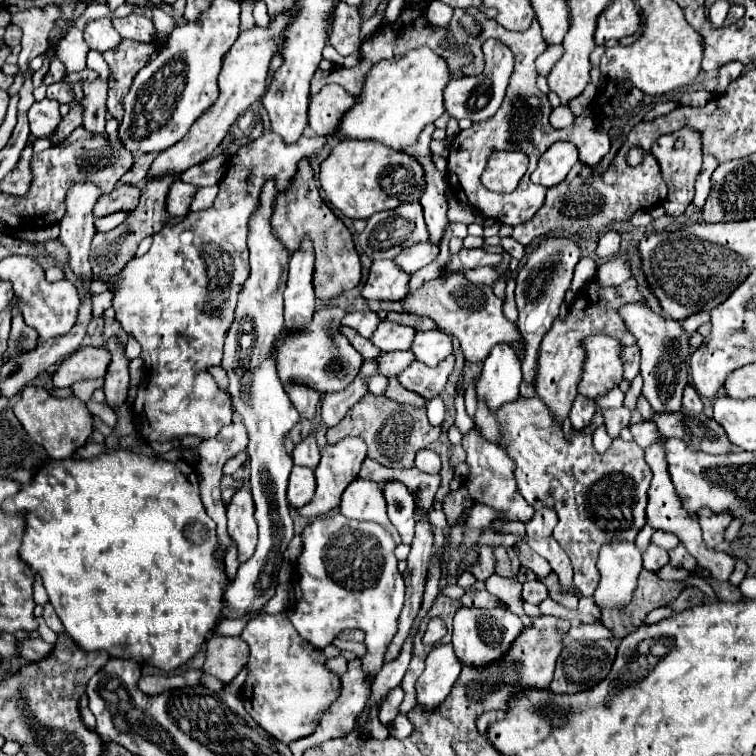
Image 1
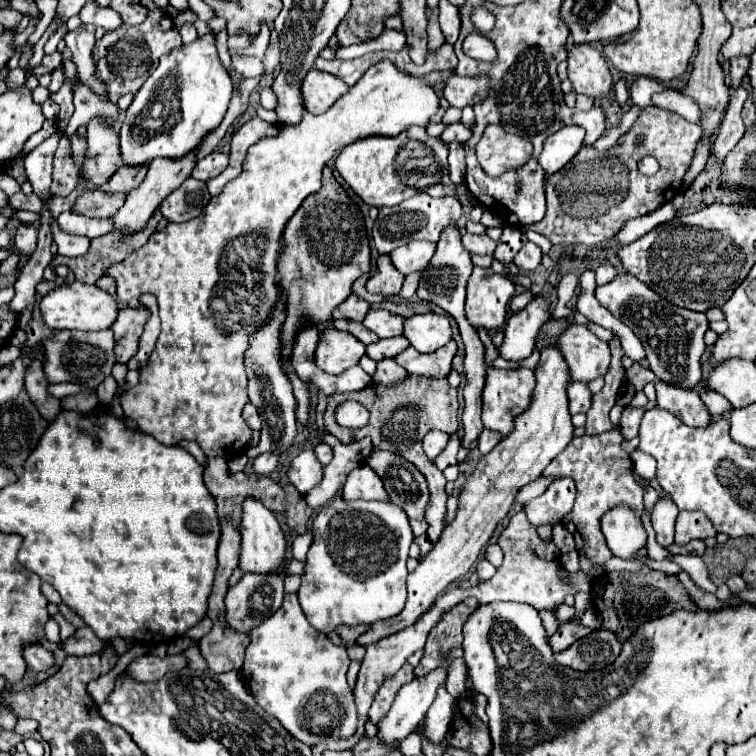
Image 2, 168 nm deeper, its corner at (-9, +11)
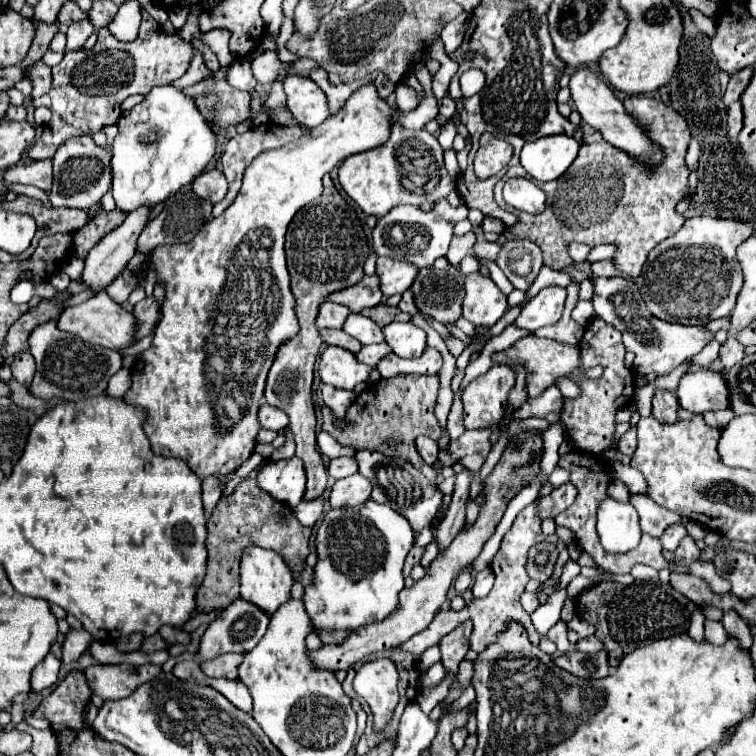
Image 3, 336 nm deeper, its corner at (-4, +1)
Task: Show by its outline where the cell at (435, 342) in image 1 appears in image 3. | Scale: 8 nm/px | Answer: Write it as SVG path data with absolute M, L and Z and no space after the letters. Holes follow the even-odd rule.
M392 322L382 332L400 358L418 358L426 350L426 332L412 322Z

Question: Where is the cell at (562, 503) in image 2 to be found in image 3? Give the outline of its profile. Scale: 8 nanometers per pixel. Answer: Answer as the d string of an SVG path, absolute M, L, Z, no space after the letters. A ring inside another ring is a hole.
M568 482L562 484L560 488L552 490L550 494L542 496L536 500L538 506L538 518L546 520L546 518L556 518L560 512L564 512L576 498L576 488Z

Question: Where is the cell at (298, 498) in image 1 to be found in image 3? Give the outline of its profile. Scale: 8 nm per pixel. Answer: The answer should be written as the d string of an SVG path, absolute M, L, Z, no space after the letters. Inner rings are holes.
M292 456L290 460L268 460L264 468L258 472L258 486L266 490L270 496L278 498L288 506L298 506L304 498L306 490L306 472L302 462Z

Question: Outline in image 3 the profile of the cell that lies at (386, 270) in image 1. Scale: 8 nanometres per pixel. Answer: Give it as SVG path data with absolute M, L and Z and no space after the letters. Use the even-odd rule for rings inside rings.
M364 276L358 284L330 294L328 300L348 306L352 312L362 312L364 308L374 308L382 302L384 294L378 286L378 276Z

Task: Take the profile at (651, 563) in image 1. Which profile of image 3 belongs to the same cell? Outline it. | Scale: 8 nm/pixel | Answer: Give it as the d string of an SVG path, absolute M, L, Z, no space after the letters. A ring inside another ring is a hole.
M632 496L630 504L636 508L636 512L640 516L642 532L646 532L646 534L650 534L654 538L660 538L664 534L666 526L670 526L670 524L684 524L682 516L658 506L648 496Z

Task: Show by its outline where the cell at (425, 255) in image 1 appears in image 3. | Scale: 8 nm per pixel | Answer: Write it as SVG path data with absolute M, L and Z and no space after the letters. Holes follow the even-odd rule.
M380 256L376 260L376 274L380 276L380 288L384 296L394 296L406 292L412 286L414 278L418 276L418 270L414 270L410 262Z

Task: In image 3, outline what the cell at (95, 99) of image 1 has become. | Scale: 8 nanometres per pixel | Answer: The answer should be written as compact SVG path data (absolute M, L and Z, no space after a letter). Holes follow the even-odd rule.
M82 20L82 22L74 22L66 36L68 36L68 42L66 42L66 52L74 52L74 50L82 50L84 48L84 42L88 40L88 36L94 32L94 26L88 22L88 20Z

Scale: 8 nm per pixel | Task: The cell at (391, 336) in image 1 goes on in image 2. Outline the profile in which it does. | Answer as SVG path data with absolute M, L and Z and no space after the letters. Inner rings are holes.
M369 310L363 320L363 326L373 330L379 338L391 338L403 334L403 320L403 316L391 314L387 310Z

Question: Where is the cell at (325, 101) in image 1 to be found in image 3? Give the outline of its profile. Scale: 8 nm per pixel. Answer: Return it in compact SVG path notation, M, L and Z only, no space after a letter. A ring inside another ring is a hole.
M288 74L284 78L284 92L288 98L288 108L298 124L314 128L330 116L326 94L322 94L322 90L310 78Z

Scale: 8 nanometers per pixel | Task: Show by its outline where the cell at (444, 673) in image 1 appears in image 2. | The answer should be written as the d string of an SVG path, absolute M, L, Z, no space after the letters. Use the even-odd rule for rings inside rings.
M457 648L455 652L451 652L449 660L447 660L441 668L437 668L435 672L429 672L429 674L427 674L427 676L423 676L423 678L415 678L413 682L405 684L405 686L397 692L397 698L395 698L395 702L393 702L391 710L389 710L389 712L387 712L387 716L385 716L385 718L377 724L377 728L379 728L377 736L381 738L381 742L385 742L387 746L399 744L399 742L401 742L407 734L411 734L411 732L419 726L419 722L425 718L425 714L427 714L429 706L431 706L431 704L433 704L433 700L435 700L437 688L439 688L441 684L445 684L445 680L447 680L447 670L449 670L451 660L453 660L453 658L457 658L457 656L463 656L463 650L461 650L461 648Z

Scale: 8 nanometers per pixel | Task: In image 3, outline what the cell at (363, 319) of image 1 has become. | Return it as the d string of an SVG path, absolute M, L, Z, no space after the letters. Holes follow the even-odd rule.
M324 302L320 306L316 326L318 328L342 328L348 316L350 316L350 310L346 310L346 306L336 304L336 302Z

